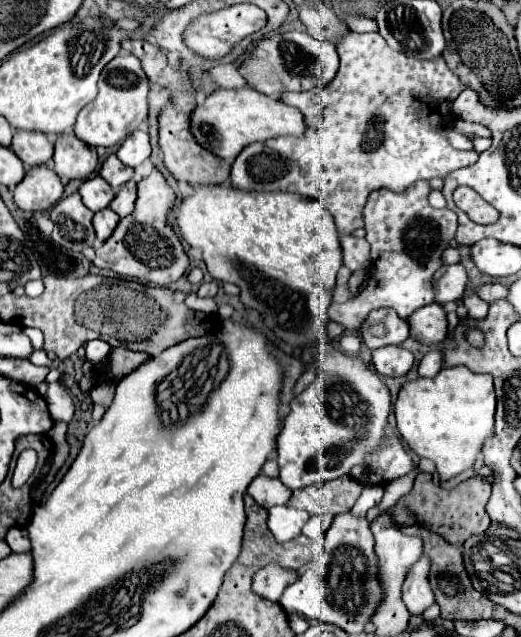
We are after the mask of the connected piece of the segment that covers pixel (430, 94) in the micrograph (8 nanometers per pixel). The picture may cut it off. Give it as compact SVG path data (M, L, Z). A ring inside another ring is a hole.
M349 32L339 44L337 44L337 54L339 54L339 60L341 60L341 66L339 66L339 72L337 76L333 78L331 84L327 84L325 88L317 88L317 90L309 90L309 92L285 92L281 94L281 100L289 106L295 106L301 110L301 114L305 116L305 122L307 122L307 132L303 138L289 138L289 136L283 136L283 138L273 138L273 140L267 140L267 142L255 142L251 146L247 146L239 156L237 160L233 162L233 170L231 170L231 186L237 188L237 190L245 190L245 192L275 192L275 190L281 190L281 192L297 192L301 196L309 196L309 198L315 198L319 200L327 210L329 214L335 218L335 224L337 224L337 230L339 234L353 234L353 230L357 228L363 228L363 206L367 202L367 196L373 192L373 190L379 190L379 188L389 188L389 190L395 190L395 192L405 192L409 186L413 186L417 180L431 180L431 178L443 178L447 172L453 172L457 168L463 168L463 166L471 166L477 162L479 154L477 152L463 152L463 150L457 150L449 144L449 140L439 132L439 126L443 126L445 122L451 120L451 102L455 100L455 96L459 96L467 86L461 84L461 80L457 80L455 74L449 72L445 60L439 56L435 60L415 60L415 58L409 58L405 56L403 52L395 52L393 48L389 48L389 44L379 36L379 34L359 34L359 32ZM419 102L427 102L429 110L425 116L421 116L421 108L419 108Z

